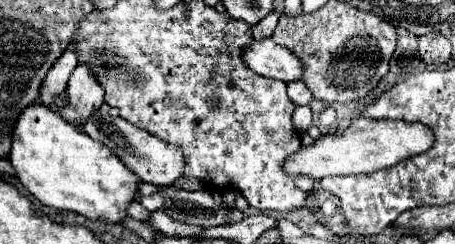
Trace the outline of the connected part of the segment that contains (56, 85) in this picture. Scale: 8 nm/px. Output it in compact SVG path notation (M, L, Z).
M67 49L51 67L51 71L45 75L43 83L41 83L41 91L39 91L39 101L47 107L53 107L51 99L55 99L55 95L61 95L67 87L67 79L71 75L71 71L77 65L77 53Z

